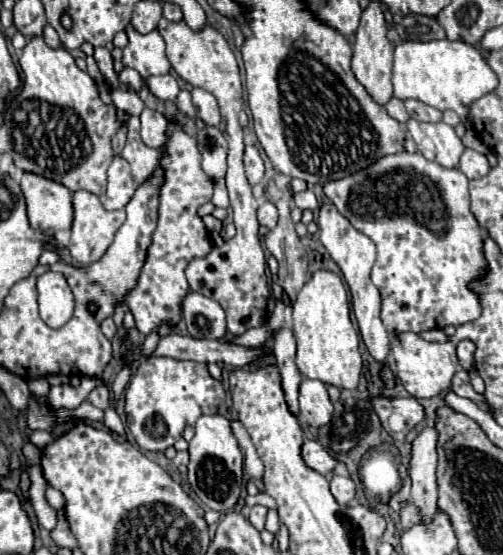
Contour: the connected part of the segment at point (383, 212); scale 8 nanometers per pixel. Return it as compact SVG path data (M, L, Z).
M399 152L399 154L389 154L389 156L381 156L375 164L367 166L365 170L359 170L355 174L349 174L341 180L333 180L333 182L327 182L323 186L323 192L325 196L331 200L331 204L339 210L341 216L345 216L359 232L363 232L365 236L369 236L375 246L377 246L377 260L375 260L375 266L373 266L373 272L371 272L371 280L373 284L379 288L381 292L381 320L385 324L385 328L391 332L391 334L401 334L401 332L423 332L423 330L431 330L431 328L443 328L447 324L453 324L453 326L461 326L465 322L471 322L471 320L477 320L481 316L481 298L475 290L471 290L471 282L475 280L481 280L485 278L487 274L487 260L485 260L485 252L483 252L483 230L477 222L477 218L473 216L469 204L469 180L467 176L461 172L461 170L455 170L455 168L443 168L439 166L437 162L431 162L427 160L425 156L421 156L419 152Z

